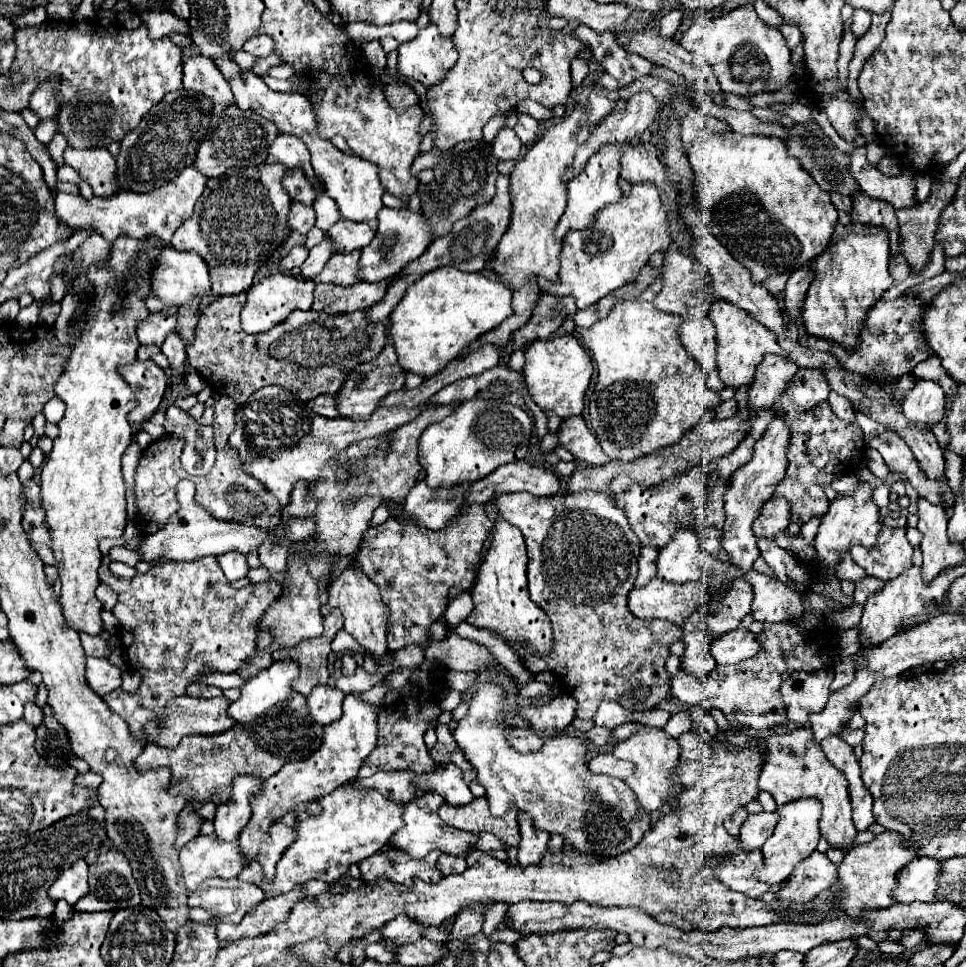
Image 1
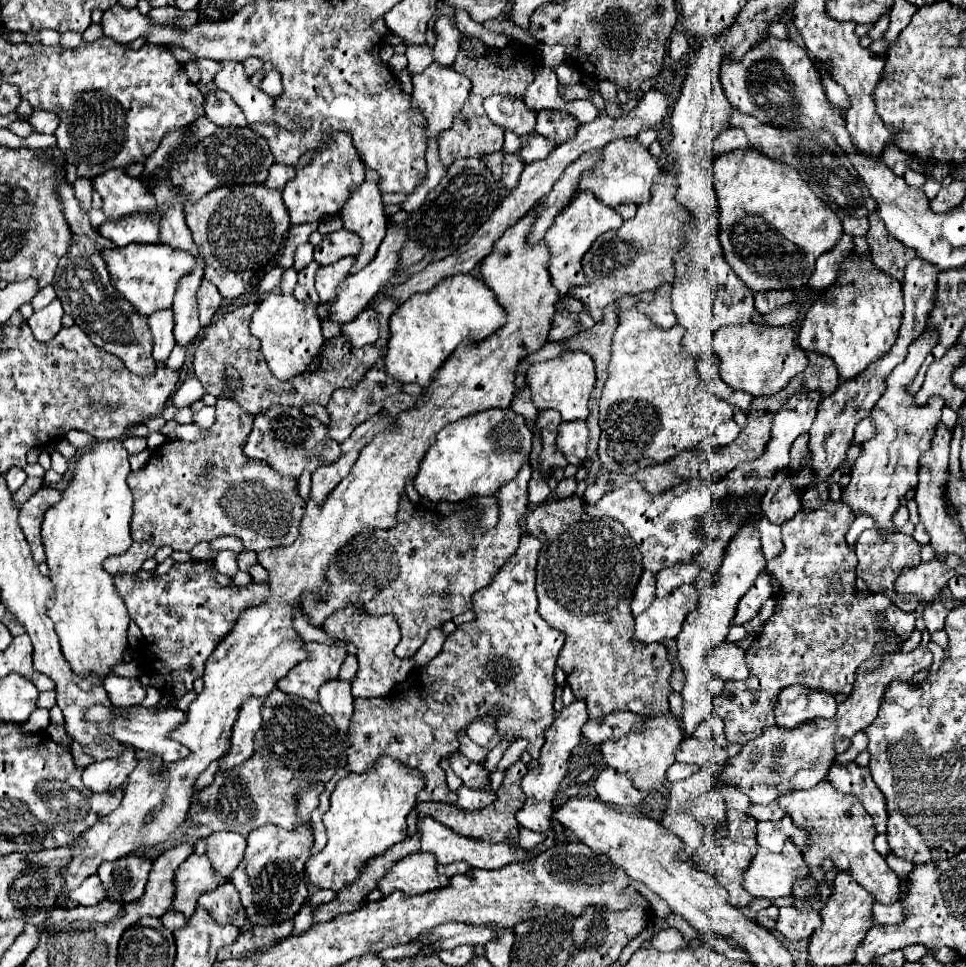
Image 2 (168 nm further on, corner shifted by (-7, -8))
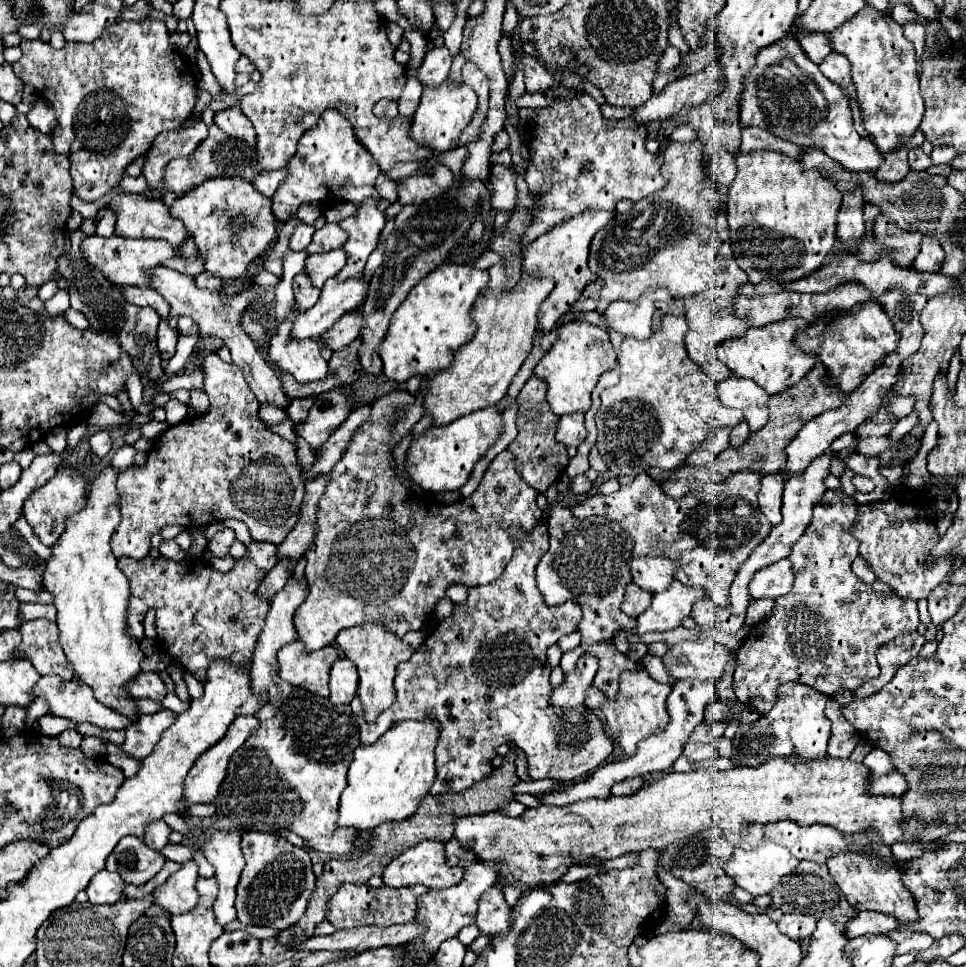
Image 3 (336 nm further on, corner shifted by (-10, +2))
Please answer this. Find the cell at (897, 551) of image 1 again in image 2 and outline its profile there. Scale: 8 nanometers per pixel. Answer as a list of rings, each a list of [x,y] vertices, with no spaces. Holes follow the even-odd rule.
[[[867,529],[855,541],[855,553],[857,553],[857,559],[859,559],[857,577],[861,577],[873,593],[887,595],[893,601],[893,604],[903,611],[913,613],[917,609],[919,605],[917,597],[906,599],[897,596],[895,592],[895,580],[901,575],[901,569],[921,563],[921,557],[919,557],[921,545],[911,535],[901,535],[901,533],[879,535],[879,531],[875,531],[875,529]]]

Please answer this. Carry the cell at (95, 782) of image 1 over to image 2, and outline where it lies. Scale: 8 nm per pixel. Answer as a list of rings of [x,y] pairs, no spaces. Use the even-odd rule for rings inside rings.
[[[127,745],[127,751],[123,751],[123,755],[119,755],[119,759],[105,759],[105,761],[85,767],[83,783],[87,789],[97,791],[97,793],[117,789],[127,781],[129,773],[135,769],[135,765],[137,765],[135,749],[131,745]]]

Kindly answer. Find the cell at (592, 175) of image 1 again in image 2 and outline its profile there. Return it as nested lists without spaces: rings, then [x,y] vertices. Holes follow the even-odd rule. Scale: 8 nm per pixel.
[[[591,193],[575,195],[575,199],[571,199],[567,209],[563,209],[555,217],[555,223],[547,229],[543,243],[547,243],[547,247],[551,249],[551,263],[547,265],[547,271],[551,275],[553,285],[561,293],[561,297],[565,297],[571,291],[571,287],[585,283],[585,275],[581,269],[581,257],[585,255],[587,249],[591,249],[593,241],[599,235],[603,235],[605,231],[619,229],[621,225],[623,225],[623,219],[617,215],[617,211],[613,207],[607,207],[605,203],[601,203],[599,199],[595,199],[595,195],[591,195]]]

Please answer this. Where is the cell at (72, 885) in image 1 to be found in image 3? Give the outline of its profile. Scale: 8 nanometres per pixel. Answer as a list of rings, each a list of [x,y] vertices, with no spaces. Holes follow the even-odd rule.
[[[102,869],[92,877],[92,881],[86,887],[86,893],[92,903],[112,905],[122,899],[122,887],[124,887],[124,881],[120,879],[118,873]]]

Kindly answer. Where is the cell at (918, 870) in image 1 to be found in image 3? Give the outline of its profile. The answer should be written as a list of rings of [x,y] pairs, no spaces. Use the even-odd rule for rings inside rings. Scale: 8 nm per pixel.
[[[860,911],[854,919],[846,925],[848,937],[860,937],[860,935],[878,935],[888,933],[898,927],[898,921],[892,915],[882,915],[874,911]]]

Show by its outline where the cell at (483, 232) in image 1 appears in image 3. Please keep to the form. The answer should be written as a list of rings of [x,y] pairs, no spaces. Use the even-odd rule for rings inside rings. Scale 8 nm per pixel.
[[[352,311],[346,313],[336,325],[332,325],[326,335],[322,335],[328,343],[328,347],[332,347],[332,351],[338,351],[346,345],[350,345],[364,329],[364,315],[362,311]]]

